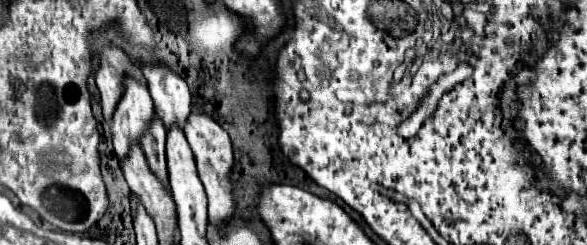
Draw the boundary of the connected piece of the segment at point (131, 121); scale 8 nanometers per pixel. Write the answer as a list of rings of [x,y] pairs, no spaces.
[[[125,73],[123,85],[125,91],[111,117],[111,137],[119,159],[125,157],[133,141],[139,143],[141,131],[149,127],[153,115],[153,99],[145,83],[141,83],[131,73]]]

